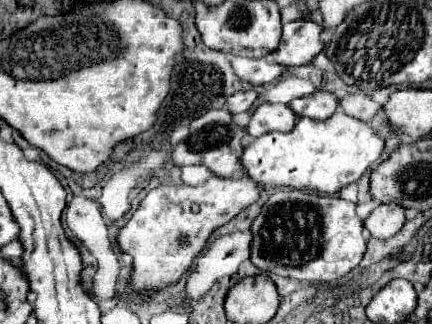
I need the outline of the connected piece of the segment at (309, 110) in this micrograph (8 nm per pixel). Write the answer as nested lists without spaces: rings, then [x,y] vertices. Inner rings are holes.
[[[317,90],[309,96],[291,100],[289,106],[297,116],[307,116],[313,120],[327,120],[327,118],[331,118],[331,114],[335,114],[335,110],[339,106],[339,98],[333,92]]]

